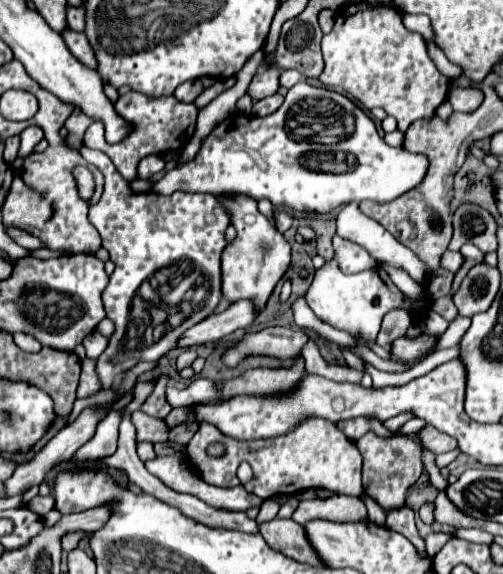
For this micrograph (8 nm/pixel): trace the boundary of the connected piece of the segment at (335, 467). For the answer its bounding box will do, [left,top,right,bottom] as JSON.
[187,419,363,497]

